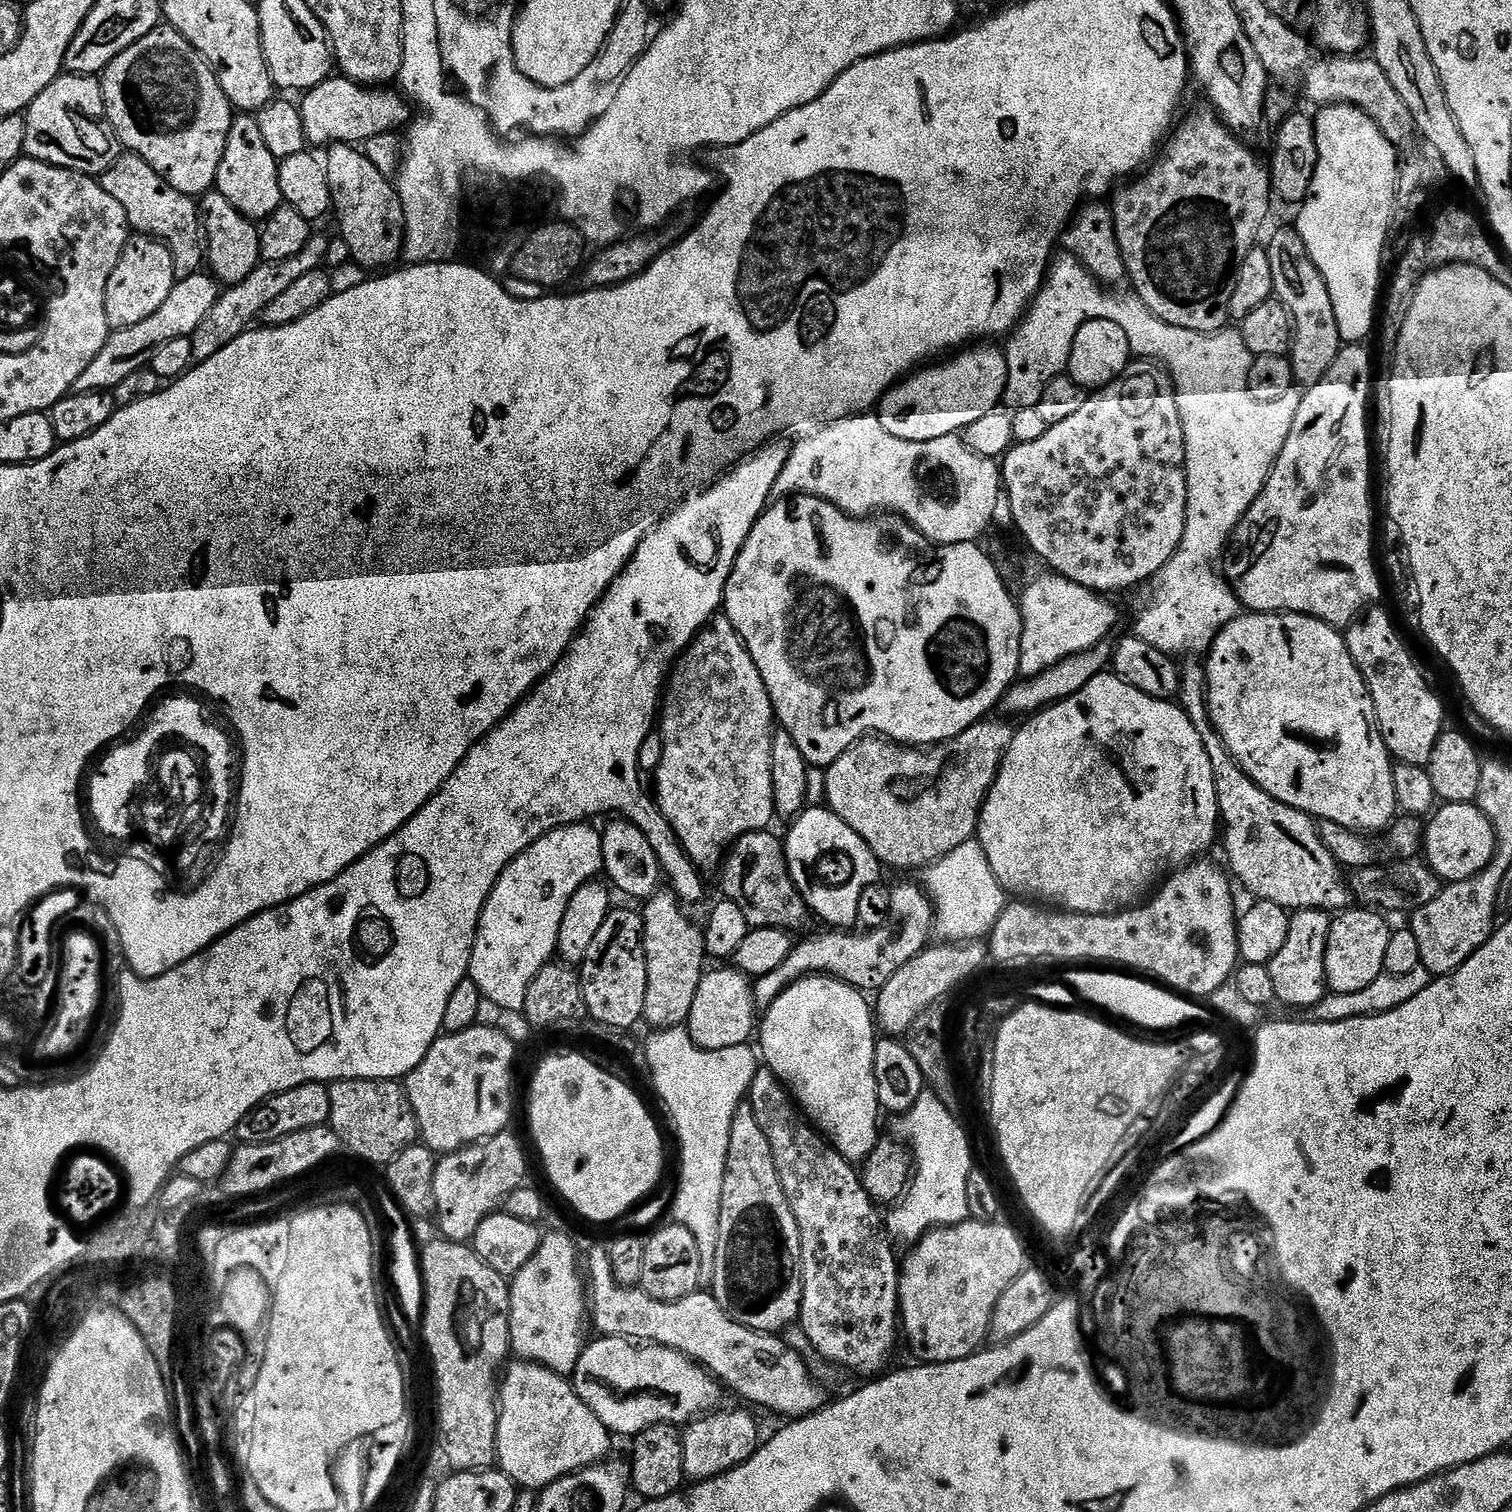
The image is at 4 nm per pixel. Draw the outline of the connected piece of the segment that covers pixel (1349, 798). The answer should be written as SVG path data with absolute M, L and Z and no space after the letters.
M1253 612L1251 614L1241 614L1236 619L1230 621L1224 629L1216 636L1216 641L1212 643L1211 648L1206 653L1206 671L1208 673L1208 713L1212 719L1212 725L1218 730L1218 734L1222 738L1222 742L1226 746L1226 750L1234 757L1238 767L1250 777L1252 781L1262 790L1266 790L1266 794L1270 794L1278 802L1282 802L1286 806L1296 808L1299 812L1306 812L1313 818L1320 820L1333 820L1338 822L1338 826L1346 826L1351 832L1359 832L1361 834L1369 834L1368 832L1380 832L1392 827L1393 820L1397 819L1398 809L1396 799L1394 798L1394 774L1392 773L1394 761L1388 754L1388 747L1380 733L1380 723L1376 721L1376 711L1374 710L1374 702L1372 696L1368 693L1366 682L1362 678L1362 674L1358 670L1358 666L1352 660L1352 655L1348 649L1348 641L1337 629L1331 628L1324 620L1315 620L1312 616L1300 616L1297 612Z

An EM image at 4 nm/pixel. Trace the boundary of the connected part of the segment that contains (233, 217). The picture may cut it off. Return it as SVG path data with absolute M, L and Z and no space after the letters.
M215 190L199 197L200 223L206 245L206 268L221 285L242 282L262 263L260 259L260 228L241 212L234 210L226 198Z

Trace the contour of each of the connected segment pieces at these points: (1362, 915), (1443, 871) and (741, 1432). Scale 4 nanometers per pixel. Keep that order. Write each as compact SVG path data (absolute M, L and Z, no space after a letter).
M1349 906L1332 916L1330 938L1326 942L1328 992L1355 994L1357 990L1366 990L1374 978L1384 975L1386 950L1394 931L1388 920L1387 915L1367 906Z
M1441 803L1427 821L1422 841L1422 856L1439 874L1441 881L1448 884L1478 874L1488 865L1495 849L1494 826L1490 826L1490 818L1486 818L1486 814L1482 814L1482 810L1477 808L1475 803Z
M726 1408L701 1415L683 1429L682 1466L685 1481L699 1482L721 1476L731 1468L742 1466L742 1462L746 1462L760 1449L762 1435L755 1418L747 1412L749 1409Z

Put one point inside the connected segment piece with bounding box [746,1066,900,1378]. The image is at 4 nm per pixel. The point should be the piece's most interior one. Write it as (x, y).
(850, 1307)

